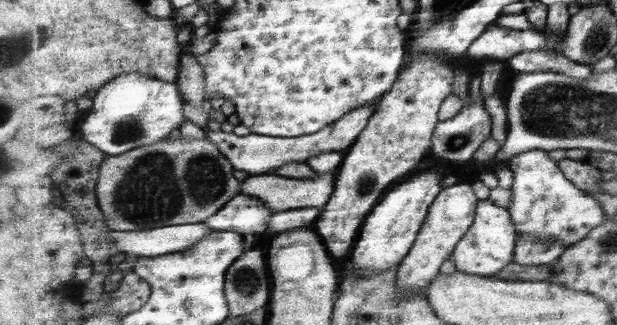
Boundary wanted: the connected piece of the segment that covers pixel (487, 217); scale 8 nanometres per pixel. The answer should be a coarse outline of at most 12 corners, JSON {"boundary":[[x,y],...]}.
{"boundary":[[479,202],[451,259],[460,272],[494,277],[515,262],[509,209]]}

